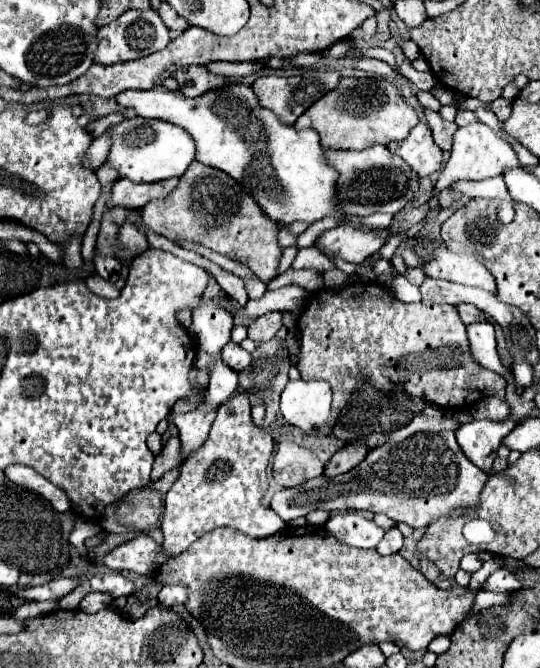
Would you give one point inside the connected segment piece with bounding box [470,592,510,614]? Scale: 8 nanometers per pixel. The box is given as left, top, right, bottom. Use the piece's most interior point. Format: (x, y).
(483, 599)

